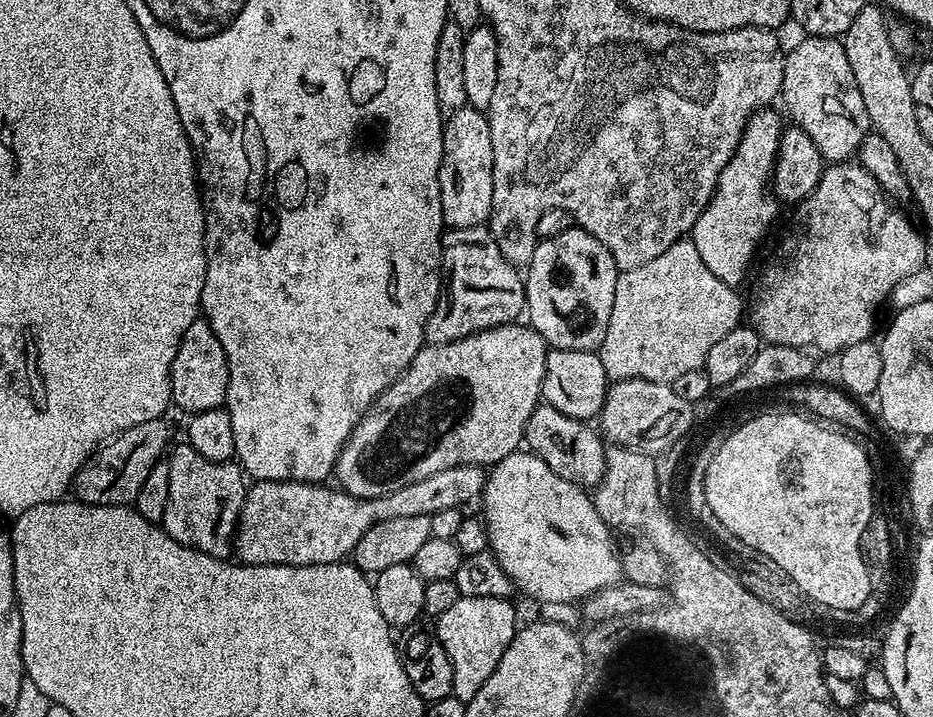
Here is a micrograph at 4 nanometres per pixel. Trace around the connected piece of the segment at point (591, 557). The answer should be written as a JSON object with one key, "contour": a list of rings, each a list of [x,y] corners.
{"contour":[[[527,450],[514,451],[497,464],[491,465],[484,481],[482,521],[487,532],[487,547],[502,570],[506,570],[513,585],[523,595],[541,604],[580,602],[585,596],[621,579],[620,557],[615,551],[612,553],[613,533],[602,522],[595,499],[583,491],[587,492],[577,481],[554,474],[554,470],[550,470],[542,458]]]}

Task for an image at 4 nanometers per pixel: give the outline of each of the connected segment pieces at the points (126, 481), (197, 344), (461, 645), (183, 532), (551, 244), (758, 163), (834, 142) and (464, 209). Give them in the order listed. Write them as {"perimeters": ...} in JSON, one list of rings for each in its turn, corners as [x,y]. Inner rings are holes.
{"perimeters":[[[[167,419],[151,420],[142,422],[139,426],[130,426],[130,430],[119,432],[113,436],[93,455],[91,460],[86,461],[78,470],[74,481],[74,496],[81,504],[122,504],[131,505],[138,498],[138,490],[142,490],[142,482],[154,470],[156,464],[161,463],[162,457],[169,451],[172,440],[172,428],[167,424]]],[[[198,318],[190,322],[186,334],[182,334],[178,354],[174,354],[170,382],[172,404],[180,407],[184,414],[225,407],[228,399],[228,355],[226,350],[222,350],[222,342],[218,342],[207,320]]],[[[461,596],[446,614],[435,617],[434,634],[438,642],[442,642],[442,650],[446,650],[446,658],[450,658],[450,666],[454,666],[454,686],[452,695],[462,701],[469,701],[482,690],[482,682],[494,674],[494,666],[502,662],[502,654],[506,654],[506,646],[510,646],[516,637],[514,628],[515,606],[508,598],[470,598]]],[[[186,442],[178,444],[166,456],[166,463],[170,466],[170,494],[166,498],[162,527],[170,538],[174,538],[174,542],[182,546],[211,556],[231,557],[236,524],[240,521],[244,505],[245,473],[239,463],[215,464],[202,458],[202,454]]],[[[579,226],[566,230],[566,234],[540,240],[530,258],[524,280],[527,323],[542,334],[544,343],[552,348],[587,352],[599,349],[606,326],[610,326],[610,310],[614,310],[617,275],[610,250]]],[[[771,107],[761,108],[748,119],[735,154],[730,162],[726,162],[718,178],[715,194],[702,210],[698,222],[694,222],[690,233],[694,246],[698,246],[698,255],[702,257],[702,262],[706,262],[710,274],[733,286],[740,286],[743,282],[760,239],[776,220],[778,200],[770,191],[770,185],[774,180],[776,155],[780,152],[782,123],[781,113],[772,111]]],[[[805,35],[791,49],[787,49],[784,58],[784,73],[779,99],[784,100],[783,111],[795,127],[810,134],[810,142],[818,146],[818,154],[828,164],[842,164],[851,161],[859,153],[862,138],[870,131],[866,102],[862,102],[862,90],[854,82],[854,70],[850,70],[850,61],[846,59],[846,50],[839,39],[830,36]]],[[[463,108],[447,117],[442,138],[442,162],[438,182],[442,218],[449,229],[478,228],[488,223],[494,190],[494,150],[490,146],[490,122],[476,108]]]]}

